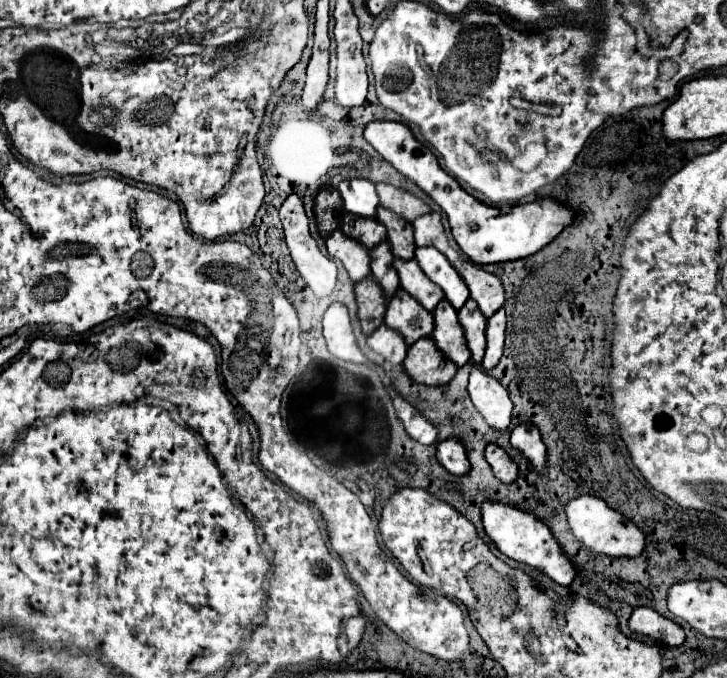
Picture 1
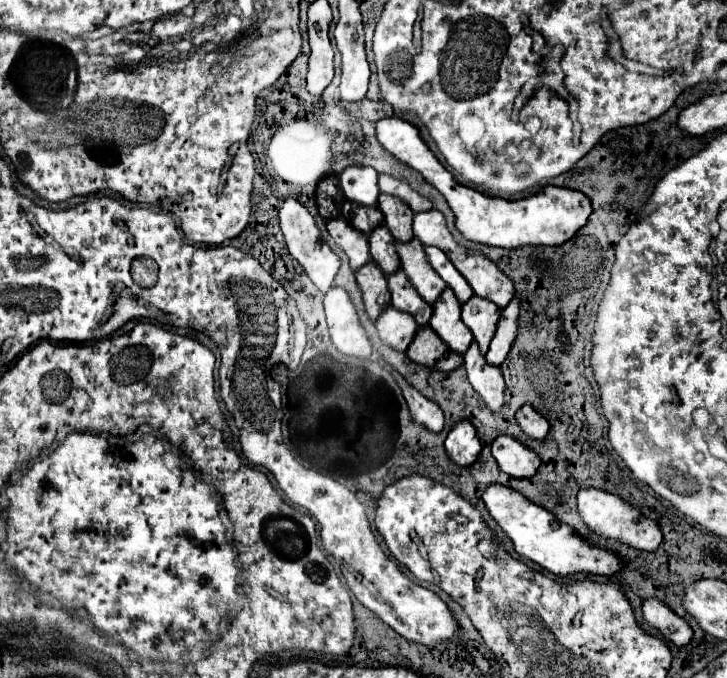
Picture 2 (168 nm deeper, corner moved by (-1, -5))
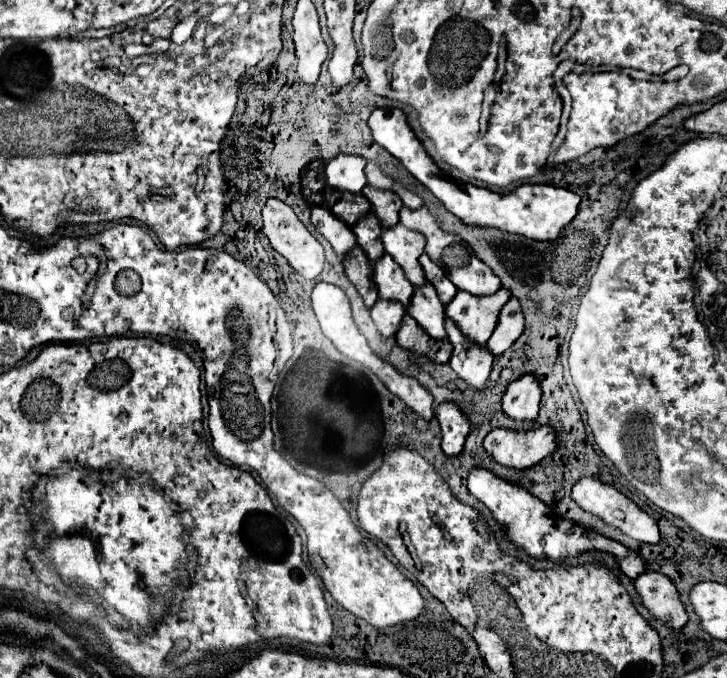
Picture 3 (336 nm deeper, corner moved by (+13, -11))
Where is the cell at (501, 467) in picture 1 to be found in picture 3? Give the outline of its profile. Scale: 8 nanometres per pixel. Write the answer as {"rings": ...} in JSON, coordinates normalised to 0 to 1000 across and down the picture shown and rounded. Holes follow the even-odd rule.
{"rings":[[[752,628],[728,637],[681,631],[667,643],[664,655],[670,670],[689,687],[722,693],[763,664],[763,637]]]}

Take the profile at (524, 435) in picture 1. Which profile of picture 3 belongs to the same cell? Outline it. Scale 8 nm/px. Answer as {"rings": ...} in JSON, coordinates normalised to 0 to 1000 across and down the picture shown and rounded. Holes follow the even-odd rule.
{"rings":[[[728,552],[717,555],[714,560],[703,563],[692,584],[692,608],[717,622],[733,622],[741,611],[741,590],[744,590],[744,572],[739,560]]]}

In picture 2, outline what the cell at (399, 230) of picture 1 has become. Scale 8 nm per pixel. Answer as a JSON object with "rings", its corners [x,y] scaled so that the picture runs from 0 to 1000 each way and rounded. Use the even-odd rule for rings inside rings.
{"rings":[[[521,286],[521,307],[530,316],[530,330],[538,339],[541,351],[549,357],[560,357],[568,351],[568,313],[565,307],[538,289],[538,286]]]}

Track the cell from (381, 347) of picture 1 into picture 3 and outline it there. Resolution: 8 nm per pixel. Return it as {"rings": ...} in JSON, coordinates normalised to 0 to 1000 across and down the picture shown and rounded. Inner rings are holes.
{"rings":[[[519,442],[510,454],[510,472],[516,475],[521,493],[527,499],[541,499],[546,484],[552,481],[552,472],[557,466],[557,454],[549,445],[530,445]]]}

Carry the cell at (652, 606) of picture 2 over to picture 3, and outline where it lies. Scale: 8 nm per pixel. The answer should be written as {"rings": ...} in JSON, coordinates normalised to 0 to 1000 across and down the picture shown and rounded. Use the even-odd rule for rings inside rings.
{"rings":[[[884,844],[873,855],[873,870],[882,882],[882,891],[917,926],[937,929],[945,920],[942,897],[917,850],[906,844]]]}

